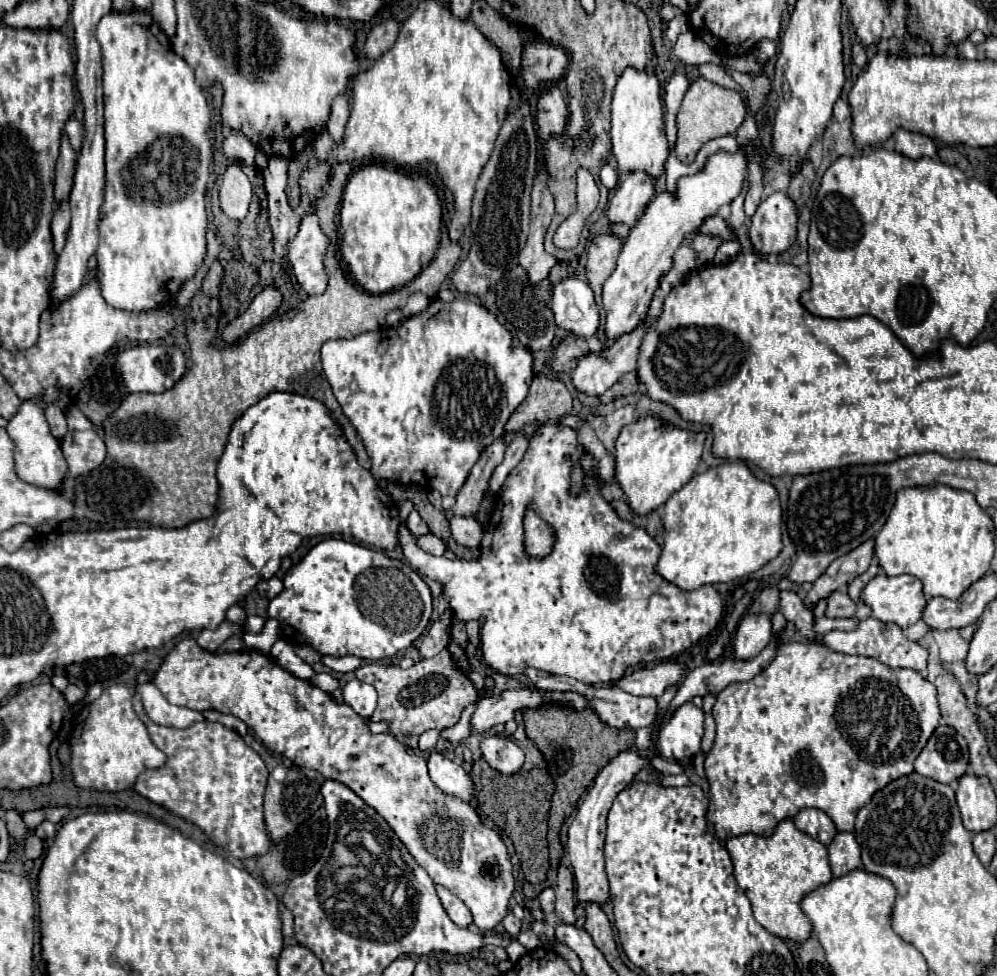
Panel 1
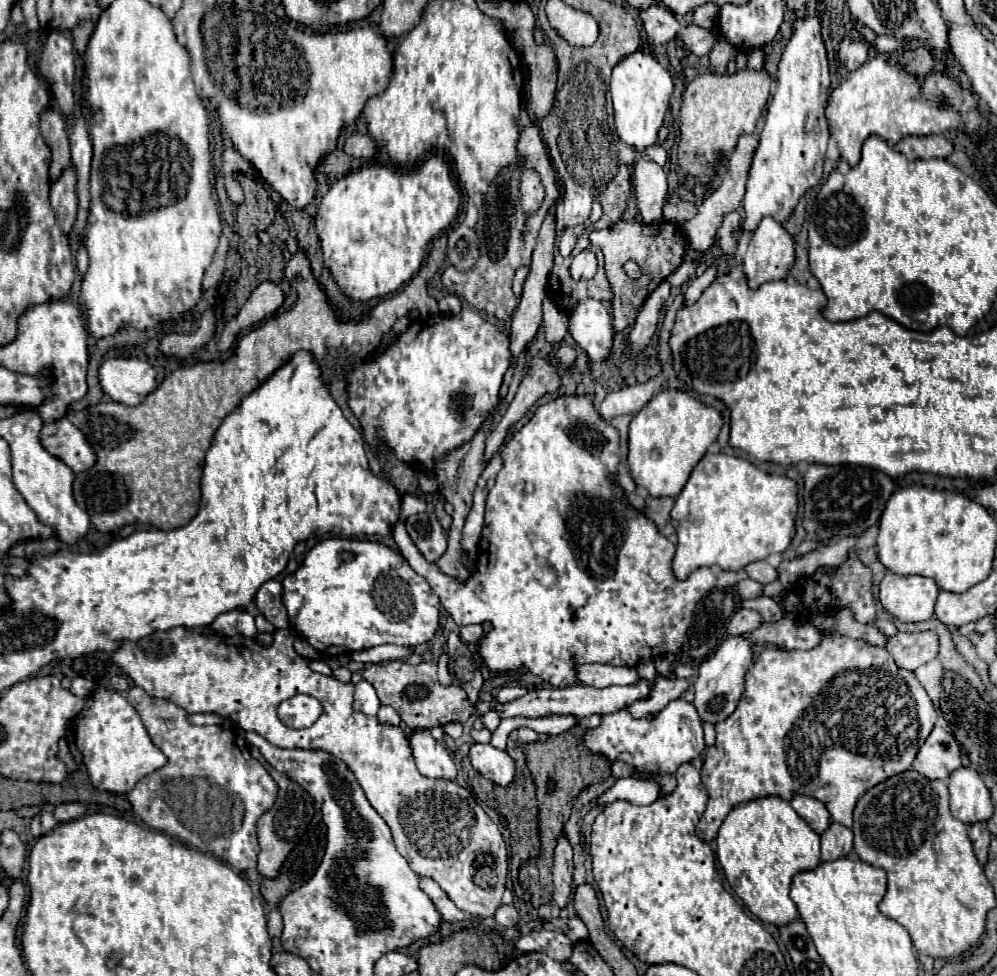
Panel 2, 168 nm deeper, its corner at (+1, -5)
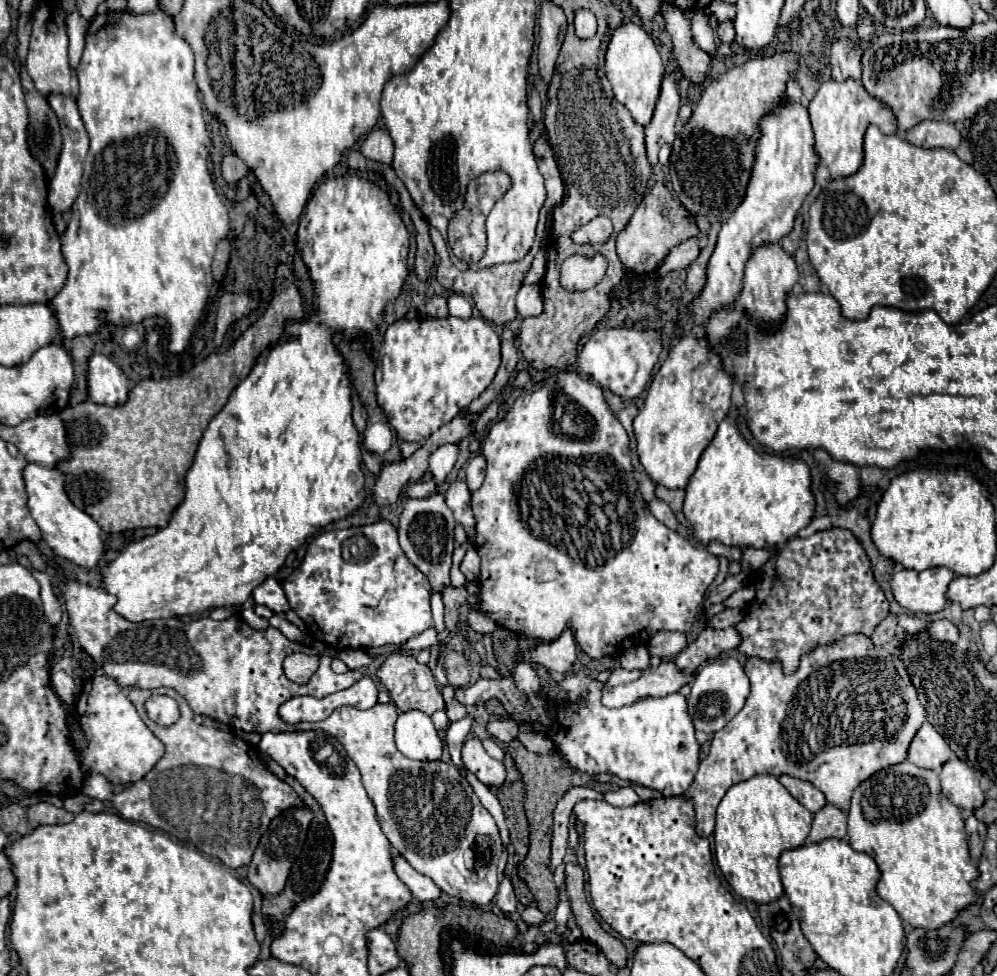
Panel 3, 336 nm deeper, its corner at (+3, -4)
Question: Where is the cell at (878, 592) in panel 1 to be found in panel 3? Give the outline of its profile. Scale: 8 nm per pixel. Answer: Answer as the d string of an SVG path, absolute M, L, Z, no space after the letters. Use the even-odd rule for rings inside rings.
M928 568L922 572L898 570L892 576L892 592L900 606L932 614L946 608L946 588L952 578L954 572L948 568Z

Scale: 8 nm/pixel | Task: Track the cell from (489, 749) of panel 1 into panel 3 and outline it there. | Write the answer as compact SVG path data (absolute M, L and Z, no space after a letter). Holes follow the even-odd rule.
M472 738L472 740L464 742L462 762L464 762L464 768L468 772L476 774L482 784L492 786L492 788L498 788L498 786L504 784L504 778L506 778L504 764L500 760L490 758L480 740Z

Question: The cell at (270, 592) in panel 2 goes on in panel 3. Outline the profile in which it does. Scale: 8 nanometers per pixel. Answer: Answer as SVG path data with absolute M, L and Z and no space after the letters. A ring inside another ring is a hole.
M274 578L264 580L264 582L252 592L252 596L254 596L256 604L268 606L268 608L270 608L272 612L276 612L276 614L284 614L284 612L290 610L288 600L286 600L286 596L284 596L284 590L282 590L282 586L280 586Z

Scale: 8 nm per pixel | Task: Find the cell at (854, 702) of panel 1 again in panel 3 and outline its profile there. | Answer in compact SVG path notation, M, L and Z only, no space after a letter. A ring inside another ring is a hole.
M850 634L836 644L814 648L800 660L798 670L790 676L782 674L778 662L764 662L760 658L748 658L744 672L750 678L750 696L726 728L714 734L708 756L700 762L694 782L684 792L684 796L694 804L696 832L700 836L712 834L716 806L726 790L754 774L790 774L808 780L822 790L830 804L848 812L852 792L874 772L902 762L910 740L926 720L926 712L904 664L894 654L874 646L872 640L862 634Z

